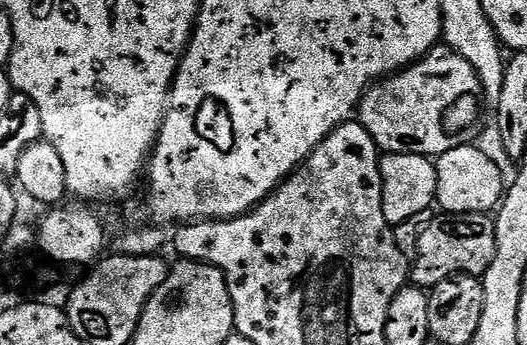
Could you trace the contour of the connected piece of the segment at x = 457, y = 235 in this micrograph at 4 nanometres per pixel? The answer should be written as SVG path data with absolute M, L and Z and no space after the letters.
M446 214L435 218L420 234L418 253L412 258L412 280L417 287L429 290L450 276L481 277L488 270L488 266L492 266L495 255L496 230L489 215Z

